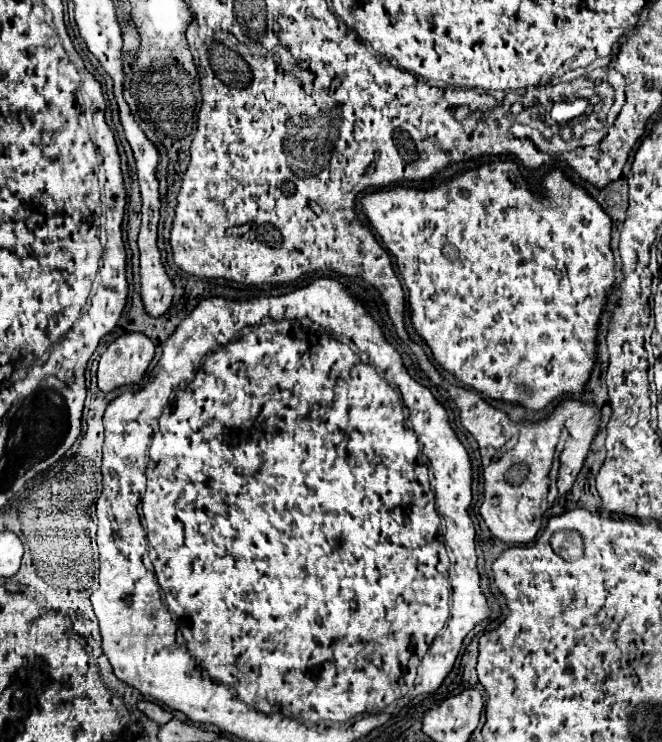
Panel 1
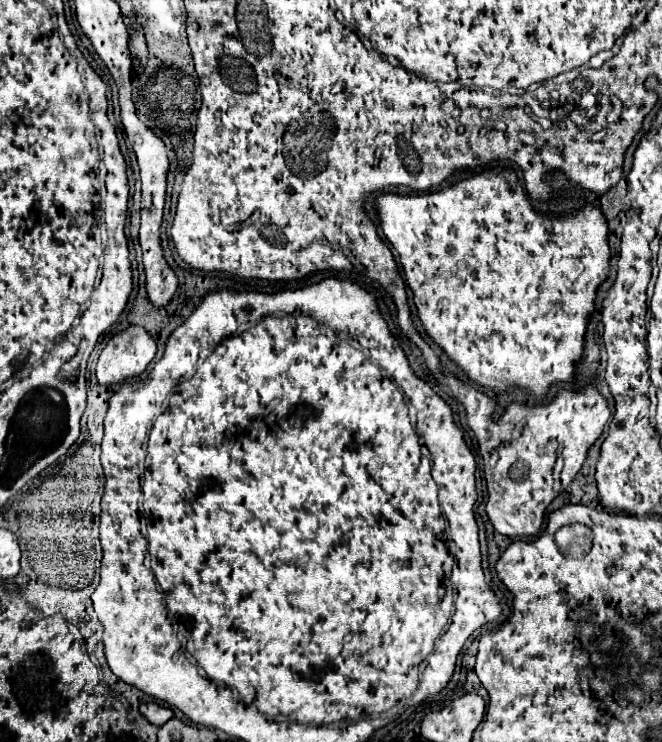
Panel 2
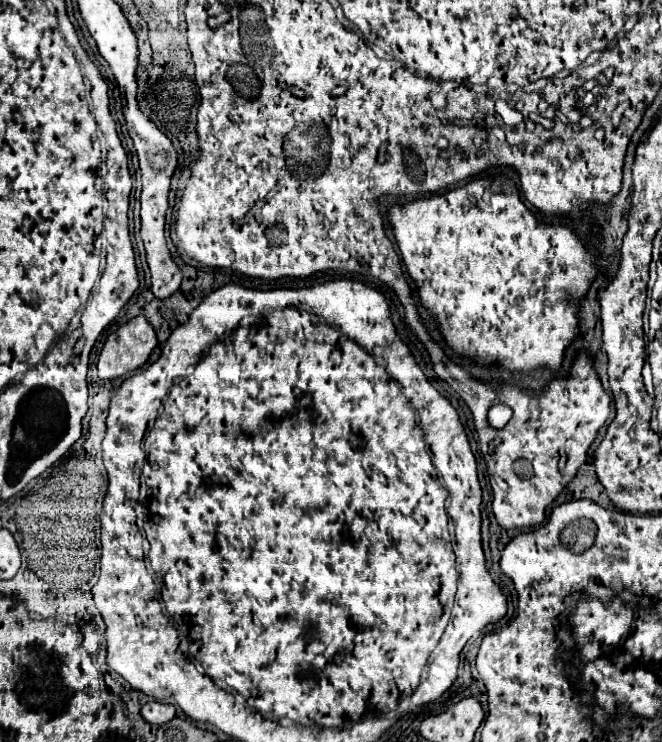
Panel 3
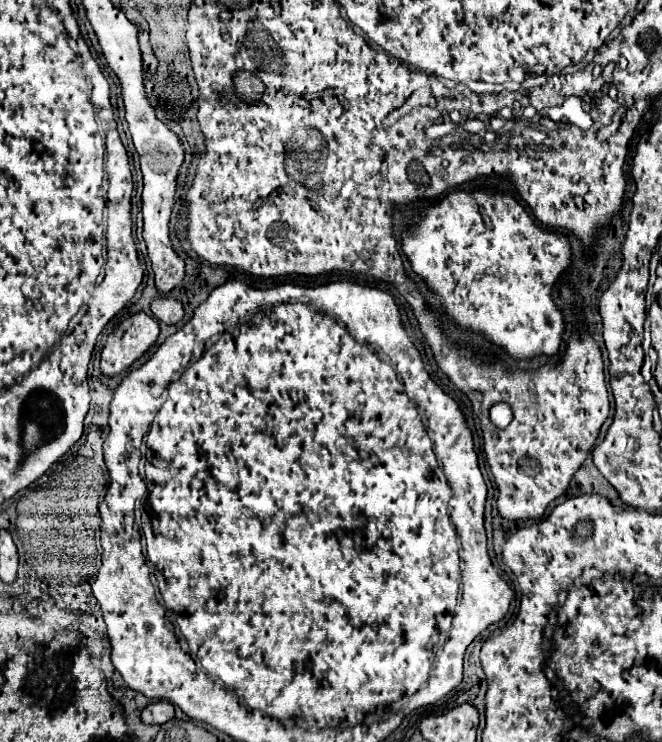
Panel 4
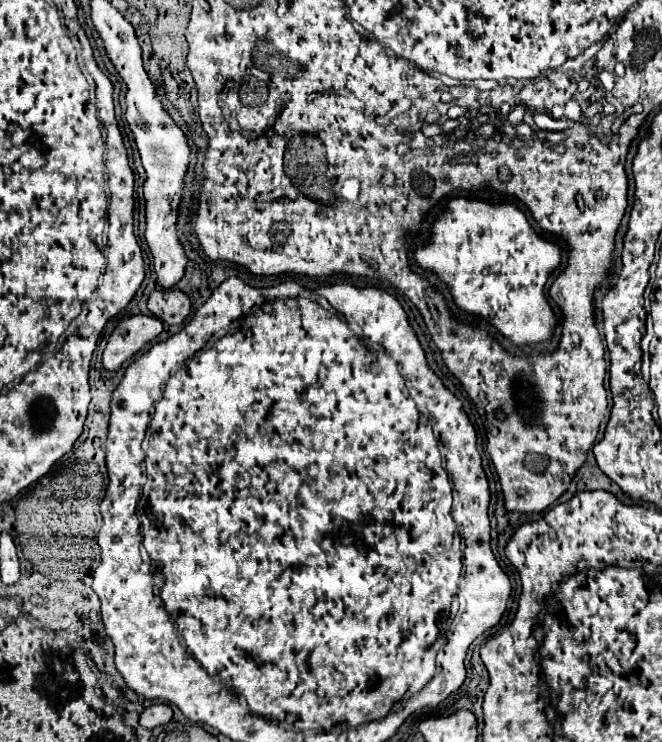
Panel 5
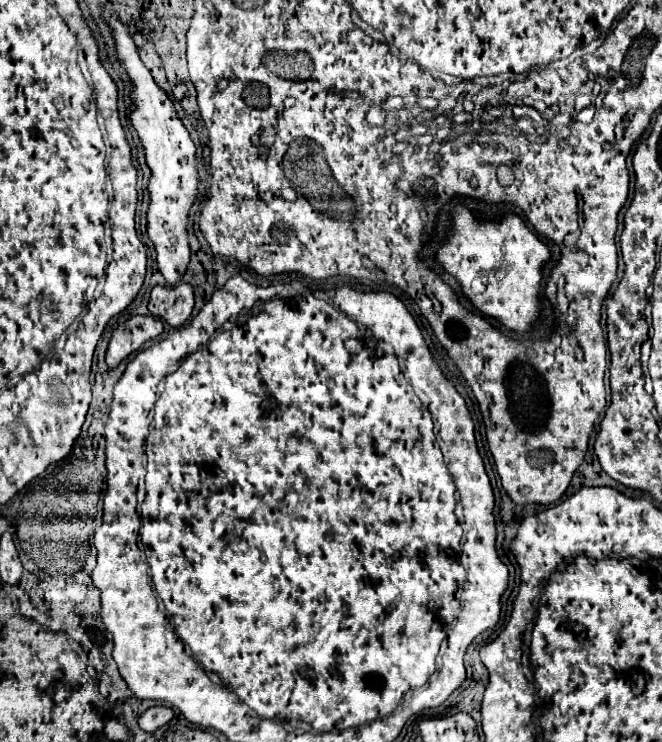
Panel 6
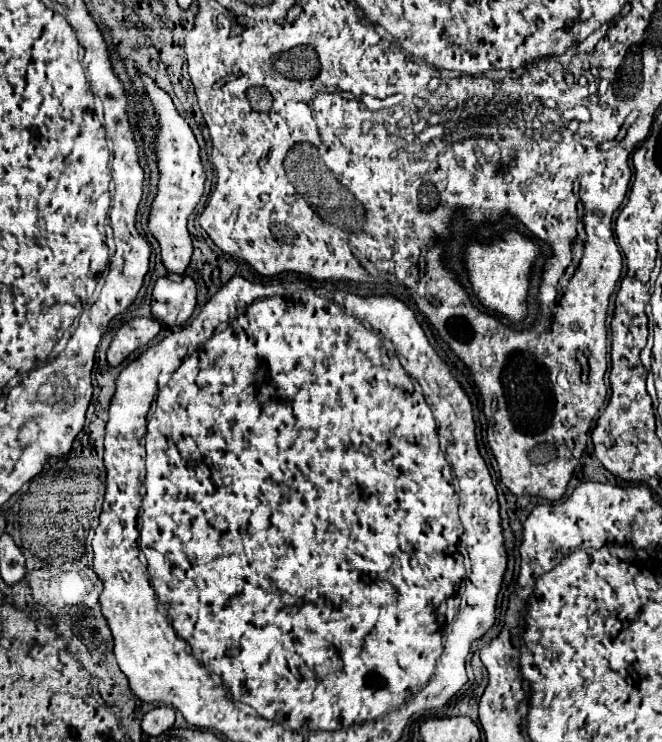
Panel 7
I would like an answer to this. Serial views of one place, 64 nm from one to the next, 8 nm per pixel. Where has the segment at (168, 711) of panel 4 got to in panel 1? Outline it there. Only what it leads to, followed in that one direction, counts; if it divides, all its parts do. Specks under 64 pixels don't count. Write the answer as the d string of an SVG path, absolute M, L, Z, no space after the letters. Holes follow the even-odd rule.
M140 702L140 704L138 704L138 710L144 712L150 720L154 720L158 726L166 724L166 722L172 720L172 716L174 716L170 710L162 708L162 706L156 704L156 702Z

